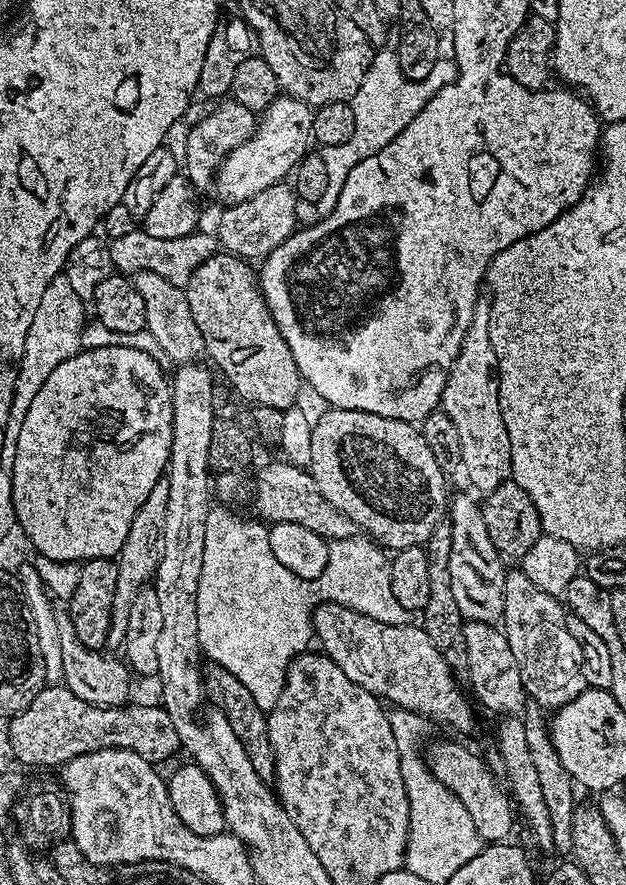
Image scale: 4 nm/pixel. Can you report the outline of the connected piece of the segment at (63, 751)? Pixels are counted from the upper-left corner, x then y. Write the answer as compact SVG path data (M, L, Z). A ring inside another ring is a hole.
M46 686L17 716L11 717L8 724L8 744L12 752L24 764L37 764L40 768L62 766L68 760L78 758L87 752L99 748L121 748L138 754L147 764L160 766L163 760L171 758L175 752L181 751L180 739L174 730L174 722L170 722L170 714L159 703L136 704L131 706L101 706L91 704L78 694L74 694L66 686Z

